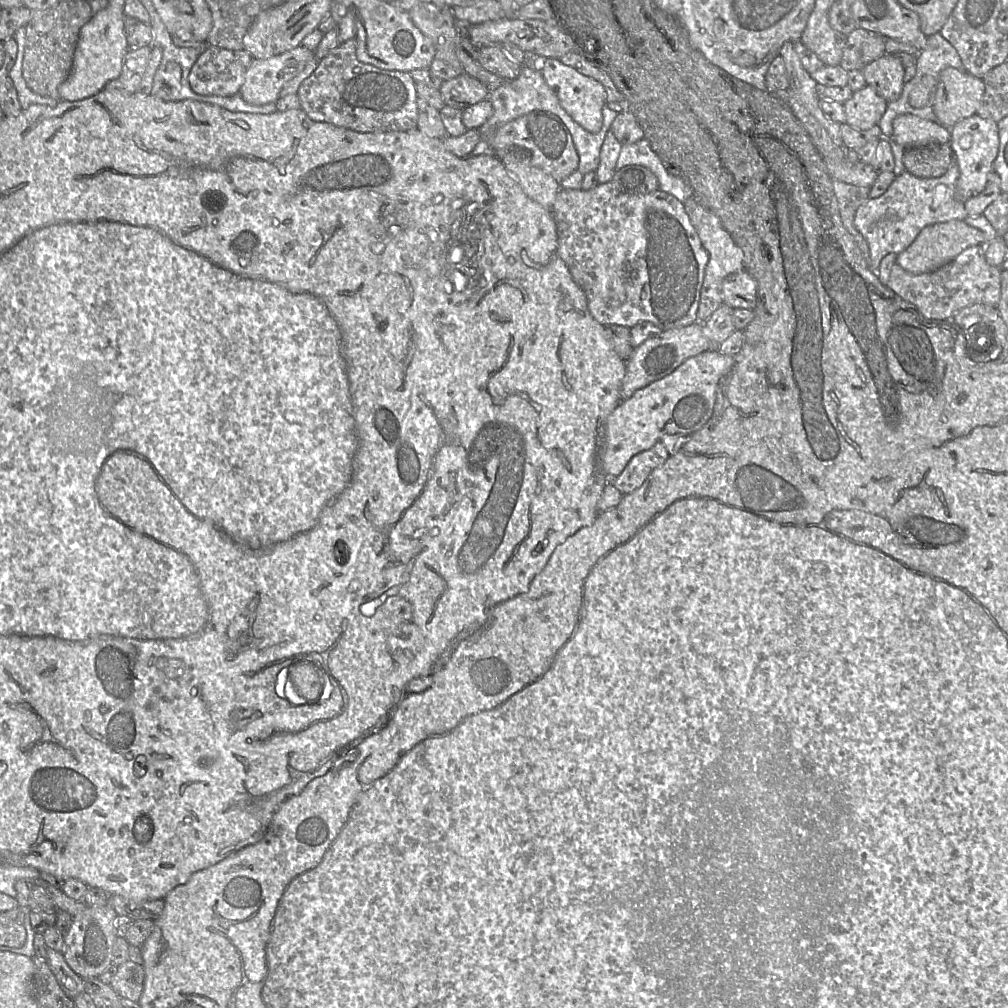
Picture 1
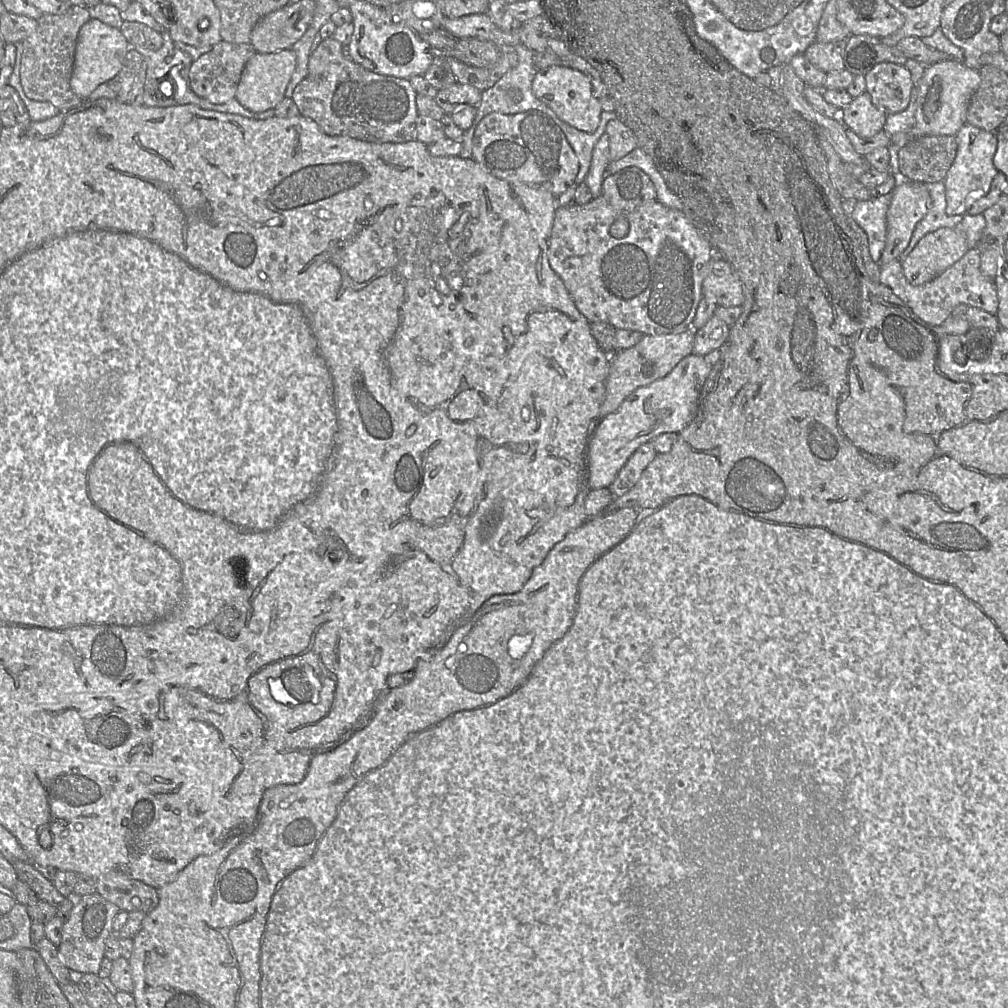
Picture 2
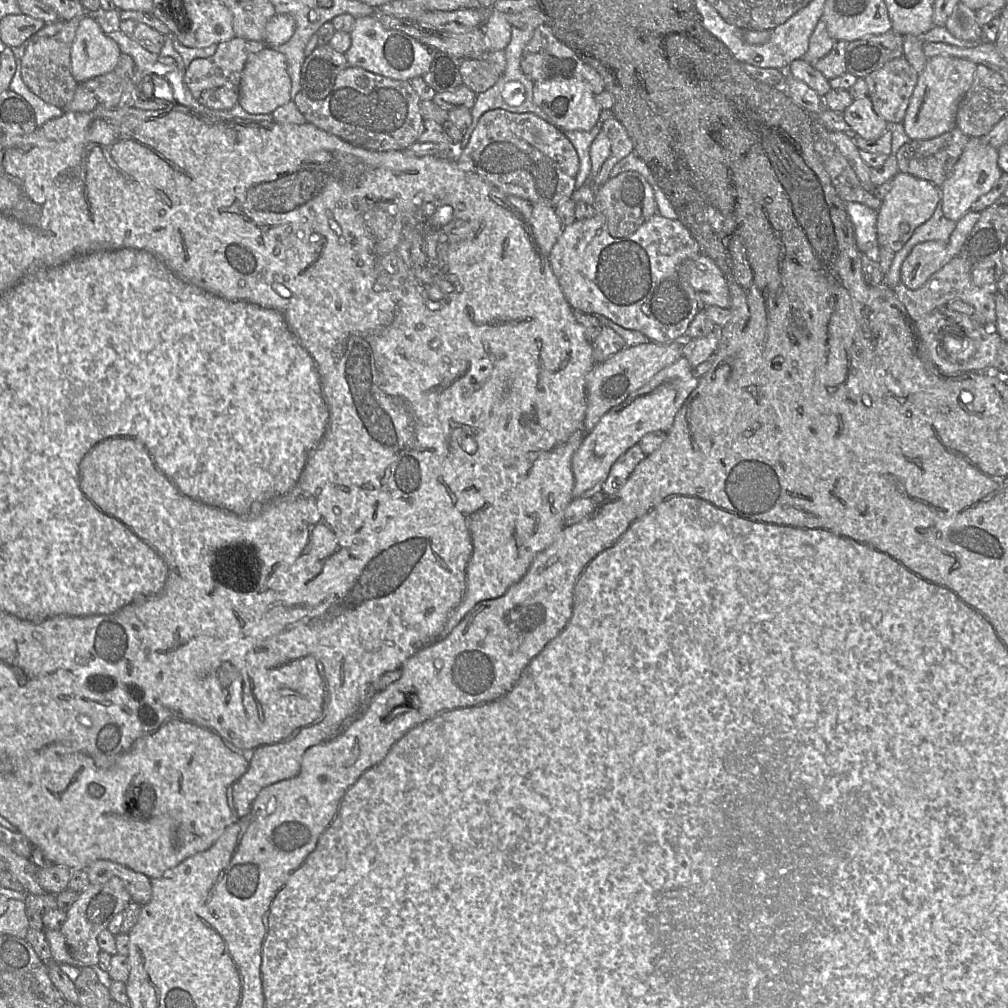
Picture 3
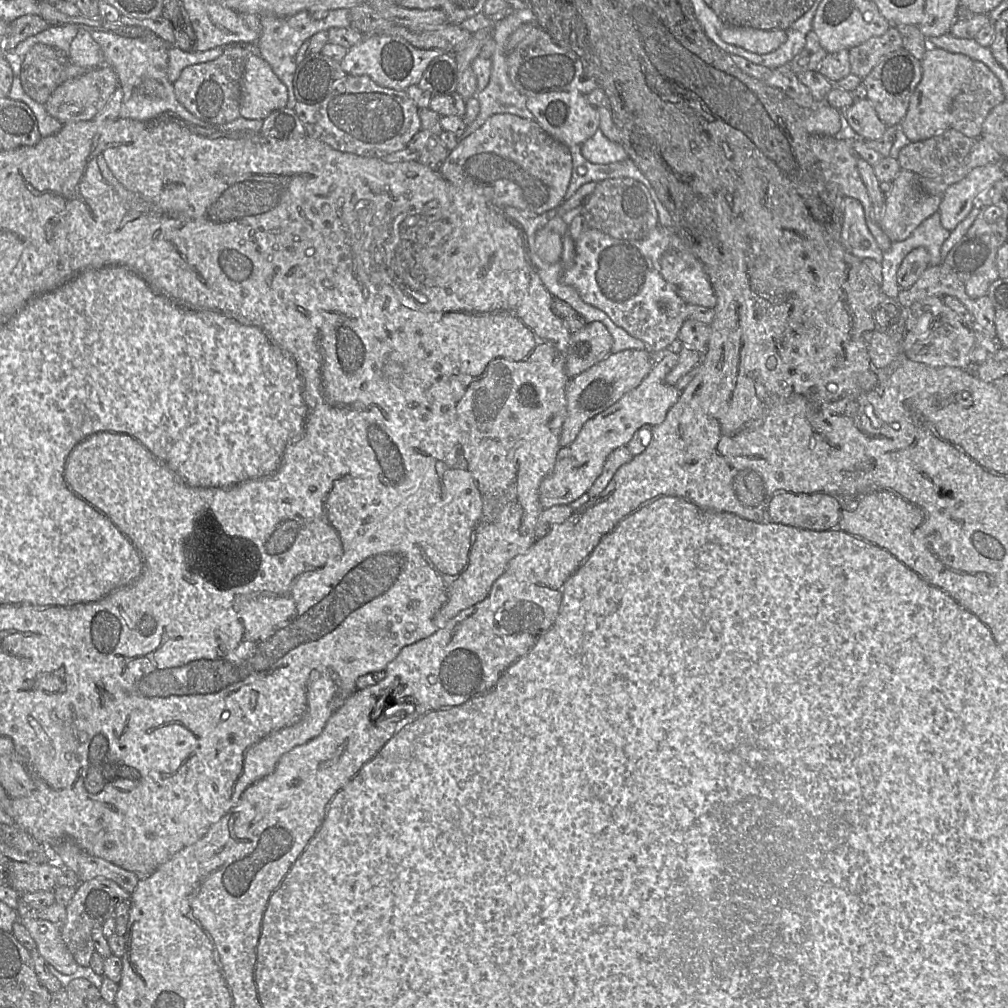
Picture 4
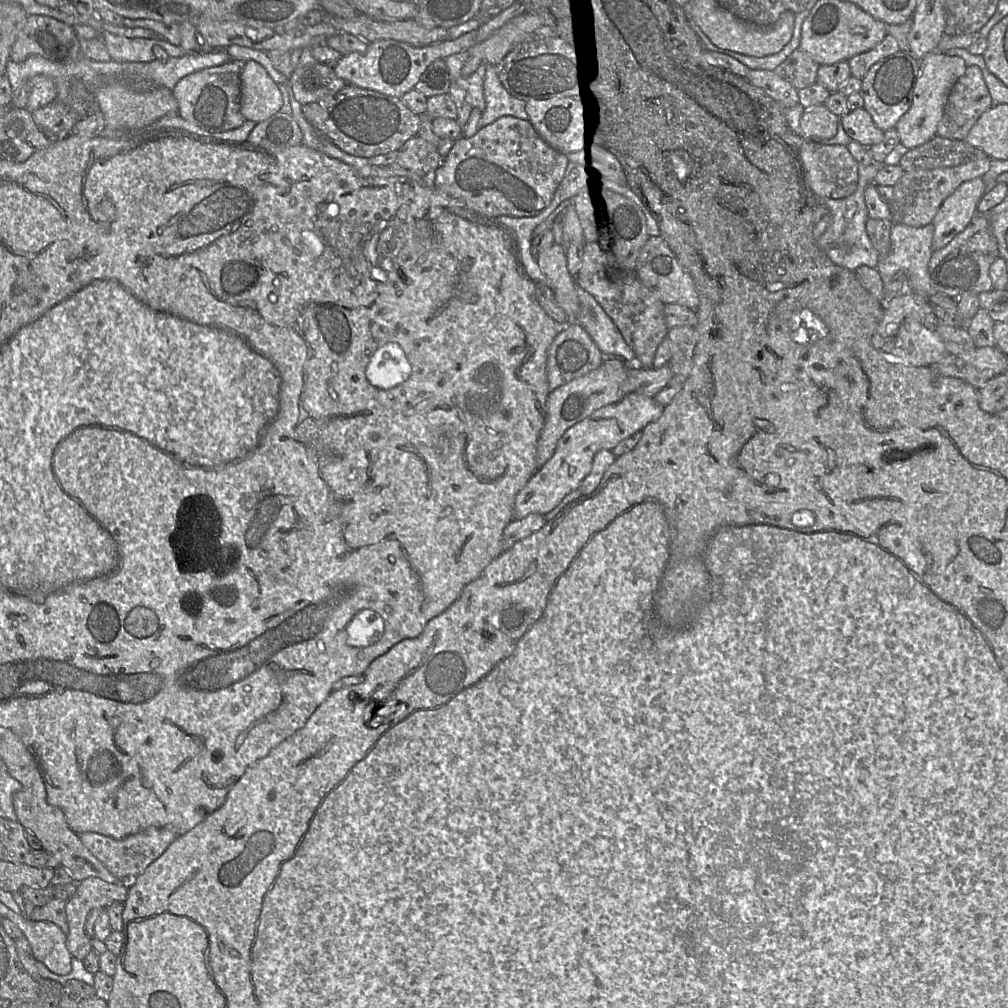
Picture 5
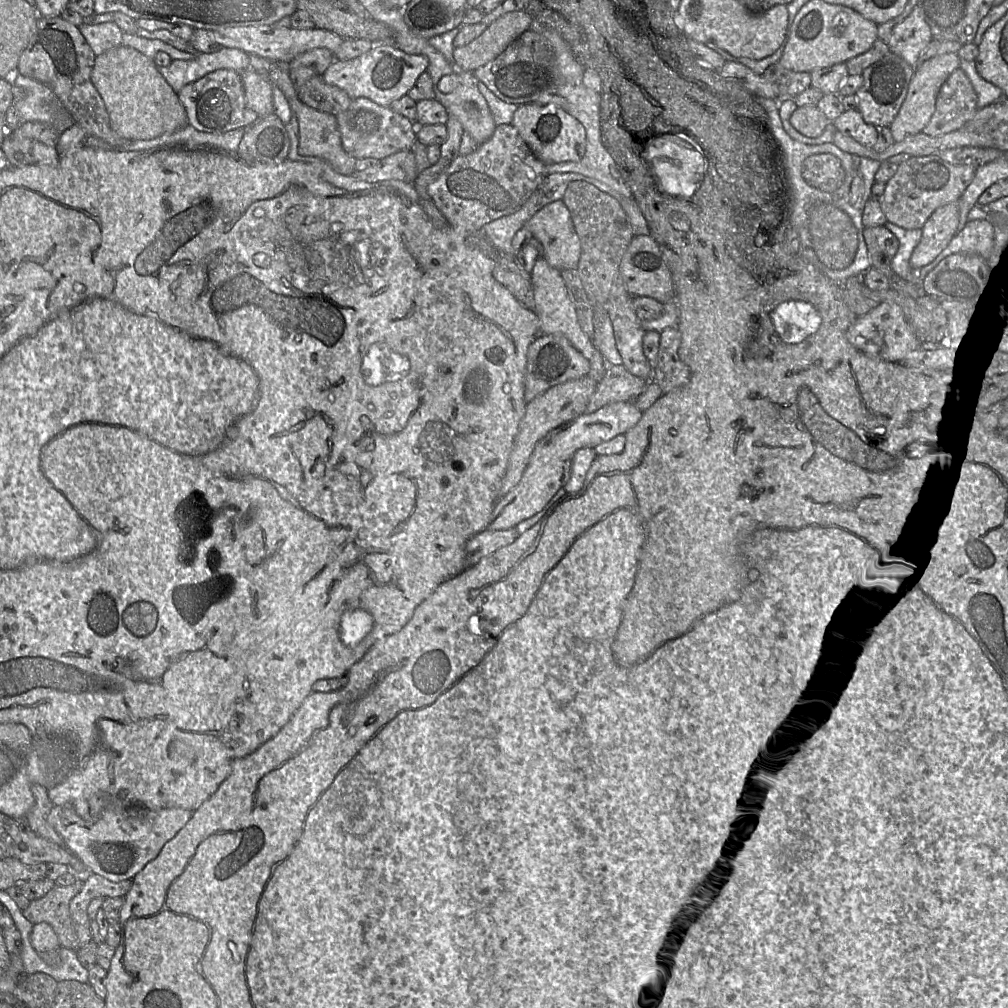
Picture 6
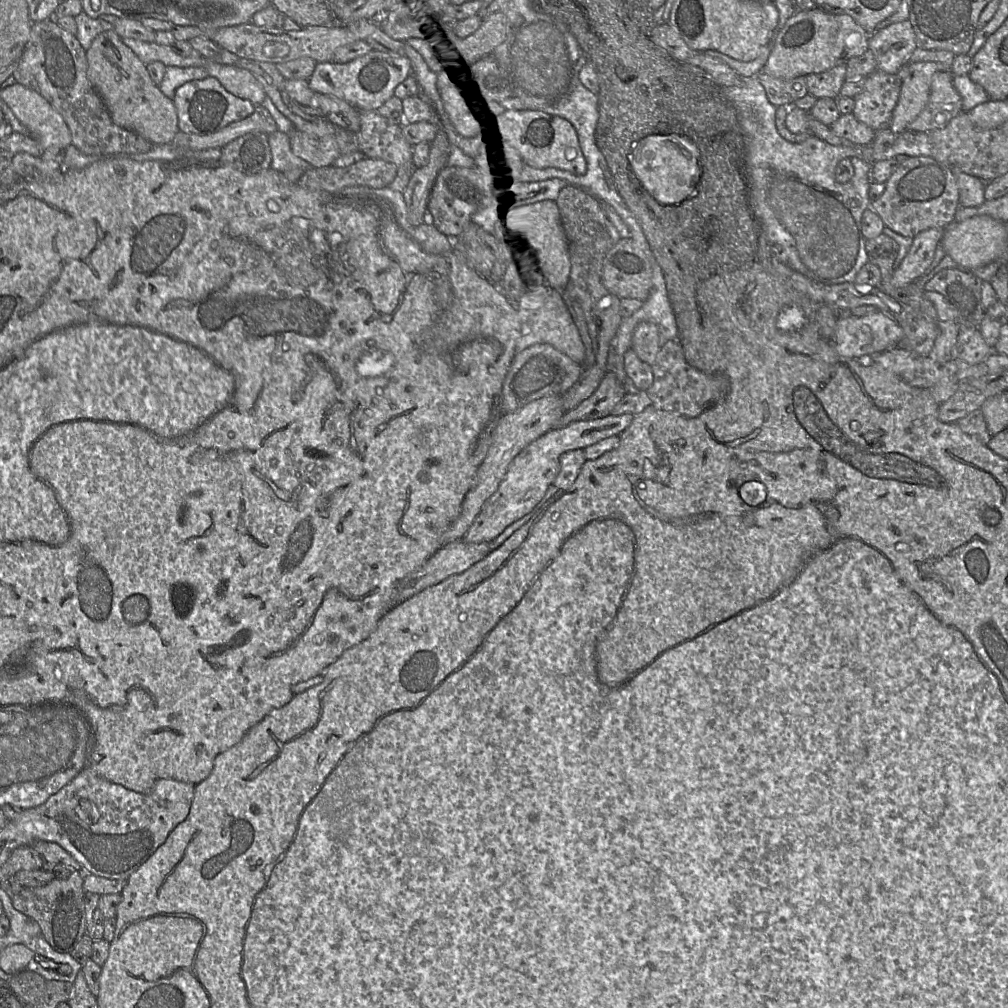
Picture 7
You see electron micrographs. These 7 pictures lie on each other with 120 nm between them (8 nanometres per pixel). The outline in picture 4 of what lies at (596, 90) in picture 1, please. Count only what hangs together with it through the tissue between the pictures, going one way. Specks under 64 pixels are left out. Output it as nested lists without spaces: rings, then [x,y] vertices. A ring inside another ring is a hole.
[[[579,91],[550,92],[531,96],[527,99],[526,106],[547,134],[568,147],[582,146],[599,128],[597,108]]]

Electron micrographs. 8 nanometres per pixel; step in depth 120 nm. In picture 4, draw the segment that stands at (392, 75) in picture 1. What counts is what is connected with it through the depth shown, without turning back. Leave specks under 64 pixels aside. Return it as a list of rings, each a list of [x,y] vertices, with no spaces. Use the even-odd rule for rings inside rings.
[[[346,75],[321,101],[297,101],[293,110],[308,136],[363,157],[383,158],[399,151],[421,129],[419,108],[407,91],[380,86],[367,75]]]

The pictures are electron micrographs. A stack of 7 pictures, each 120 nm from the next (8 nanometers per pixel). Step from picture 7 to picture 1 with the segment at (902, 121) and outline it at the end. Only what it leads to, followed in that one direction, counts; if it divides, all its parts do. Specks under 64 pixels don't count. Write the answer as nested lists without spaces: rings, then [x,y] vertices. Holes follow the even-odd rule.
[[[953,67],[943,69],[939,75],[933,104],[937,119],[944,126],[953,127],[960,120],[976,114],[984,91],[985,86],[982,79],[968,72],[961,72]]]

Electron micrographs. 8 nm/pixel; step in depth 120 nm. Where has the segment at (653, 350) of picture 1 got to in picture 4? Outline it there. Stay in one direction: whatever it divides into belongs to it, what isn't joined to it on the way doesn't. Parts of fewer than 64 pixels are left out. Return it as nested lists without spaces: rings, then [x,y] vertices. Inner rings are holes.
[[[627,349],[610,353],[602,361],[571,378],[566,387],[567,414],[559,438],[560,447],[572,443],[586,421],[613,405],[626,393],[637,387],[649,374],[653,363],[654,358],[647,349]]]

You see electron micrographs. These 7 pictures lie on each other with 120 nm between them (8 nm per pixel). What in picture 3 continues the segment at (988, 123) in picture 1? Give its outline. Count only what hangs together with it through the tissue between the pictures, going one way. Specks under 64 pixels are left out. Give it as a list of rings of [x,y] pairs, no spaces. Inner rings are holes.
[[[970,137],[951,174],[940,187],[944,216],[955,222],[959,221],[980,196],[992,189],[1002,173],[998,166],[998,150],[986,144],[981,138]]]

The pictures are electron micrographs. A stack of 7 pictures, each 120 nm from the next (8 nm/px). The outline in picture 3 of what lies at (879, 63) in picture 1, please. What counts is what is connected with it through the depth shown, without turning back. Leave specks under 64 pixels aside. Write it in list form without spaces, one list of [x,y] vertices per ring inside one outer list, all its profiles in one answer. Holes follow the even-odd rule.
[[[904,56],[867,75],[864,80],[874,111],[889,124],[903,123],[918,77]]]

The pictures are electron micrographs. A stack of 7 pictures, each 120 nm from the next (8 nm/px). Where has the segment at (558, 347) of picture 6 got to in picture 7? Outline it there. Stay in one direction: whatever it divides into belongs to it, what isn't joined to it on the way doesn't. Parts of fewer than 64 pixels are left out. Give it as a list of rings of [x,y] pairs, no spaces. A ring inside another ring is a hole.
[[[535,344],[515,354],[502,387],[502,409],[513,412],[542,397],[564,394],[579,378],[581,364],[550,344]]]

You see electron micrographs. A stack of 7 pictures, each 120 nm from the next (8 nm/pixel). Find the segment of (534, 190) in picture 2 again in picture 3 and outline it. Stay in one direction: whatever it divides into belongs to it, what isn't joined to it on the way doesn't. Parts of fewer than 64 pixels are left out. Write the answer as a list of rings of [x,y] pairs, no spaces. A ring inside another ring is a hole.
[[[532,204],[529,226],[541,251],[545,255],[549,255],[563,230],[562,223],[555,212],[555,207]]]

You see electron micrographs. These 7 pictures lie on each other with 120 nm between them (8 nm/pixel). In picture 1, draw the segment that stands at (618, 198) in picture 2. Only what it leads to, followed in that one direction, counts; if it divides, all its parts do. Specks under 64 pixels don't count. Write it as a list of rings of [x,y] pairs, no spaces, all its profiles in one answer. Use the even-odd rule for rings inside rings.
[[[629,165],[617,170],[610,182],[626,195],[643,195],[658,189],[656,175],[642,165]]]

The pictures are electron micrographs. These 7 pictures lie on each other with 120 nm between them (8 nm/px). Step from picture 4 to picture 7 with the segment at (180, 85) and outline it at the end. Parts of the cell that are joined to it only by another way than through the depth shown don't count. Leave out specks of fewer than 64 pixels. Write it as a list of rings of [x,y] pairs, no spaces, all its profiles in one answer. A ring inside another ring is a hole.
[[[211,76],[183,84],[176,89],[172,101],[177,111],[179,131],[198,135],[216,133],[231,123],[247,118],[256,108],[249,100],[238,98],[228,92],[216,78]]]

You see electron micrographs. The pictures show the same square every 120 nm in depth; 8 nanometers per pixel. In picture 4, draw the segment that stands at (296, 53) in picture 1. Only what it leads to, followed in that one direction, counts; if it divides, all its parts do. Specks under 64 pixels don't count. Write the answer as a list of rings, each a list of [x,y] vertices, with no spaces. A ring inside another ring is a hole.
[[[259,53],[251,54],[241,80],[240,116],[264,120],[272,111],[286,107],[287,102],[287,87],[274,73],[270,64]]]

